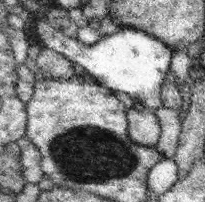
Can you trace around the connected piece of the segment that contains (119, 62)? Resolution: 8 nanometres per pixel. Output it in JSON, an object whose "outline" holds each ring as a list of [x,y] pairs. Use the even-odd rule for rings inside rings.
{"outline":[[[44,19],[35,21],[36,35],[42,48],[50,49],[64,55],[70,62],[78,64],[86,70],[89,77],[111,91],[124,93],[131,99],[137,99],[145,109],[162,106],[160,91],[168,73],[172,49],[142,31],[121,27],[110,35],[106,35],[95,45],[85,45],[80,39],[68,37],[62,31],[54,29]]]}

